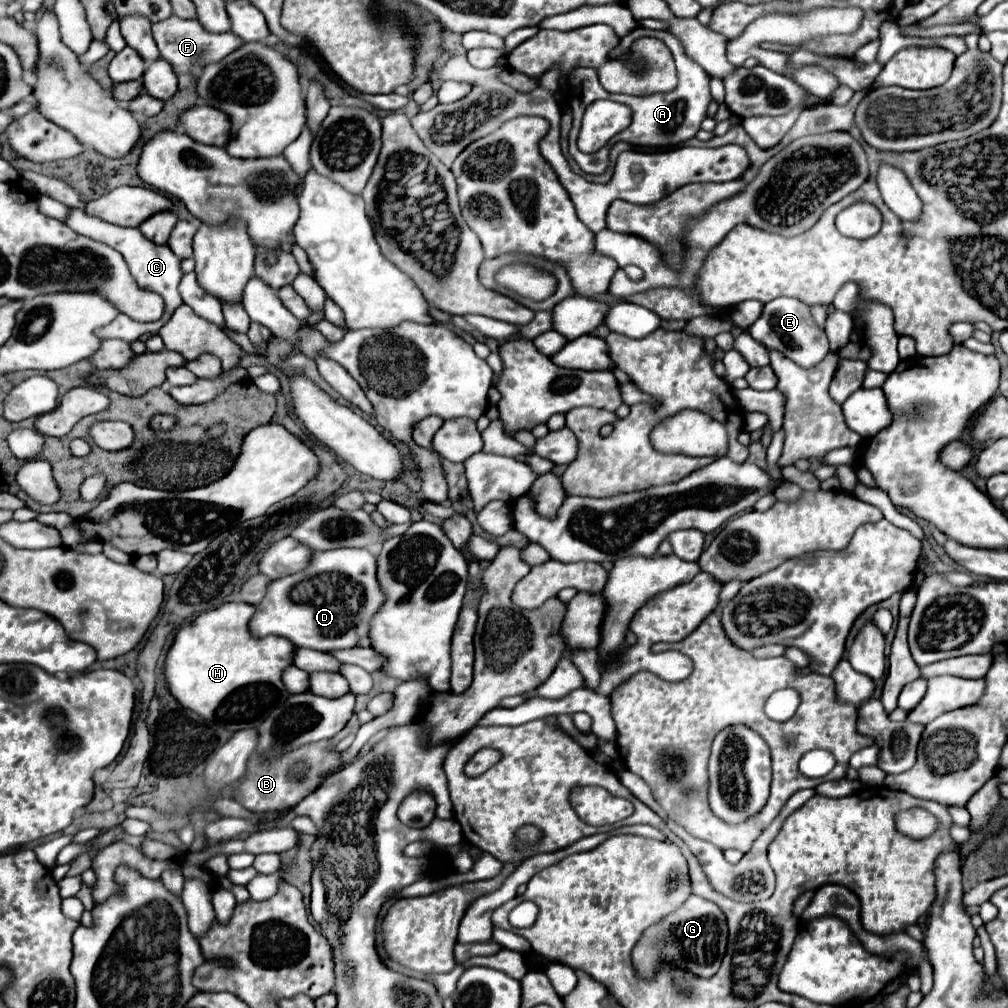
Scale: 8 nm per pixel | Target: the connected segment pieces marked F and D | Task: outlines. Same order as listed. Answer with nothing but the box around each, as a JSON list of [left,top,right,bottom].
[[153,16,243,70],[249,548,383,652]]

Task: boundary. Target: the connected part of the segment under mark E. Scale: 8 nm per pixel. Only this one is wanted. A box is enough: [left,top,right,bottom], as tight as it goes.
[751,298,829,368]

